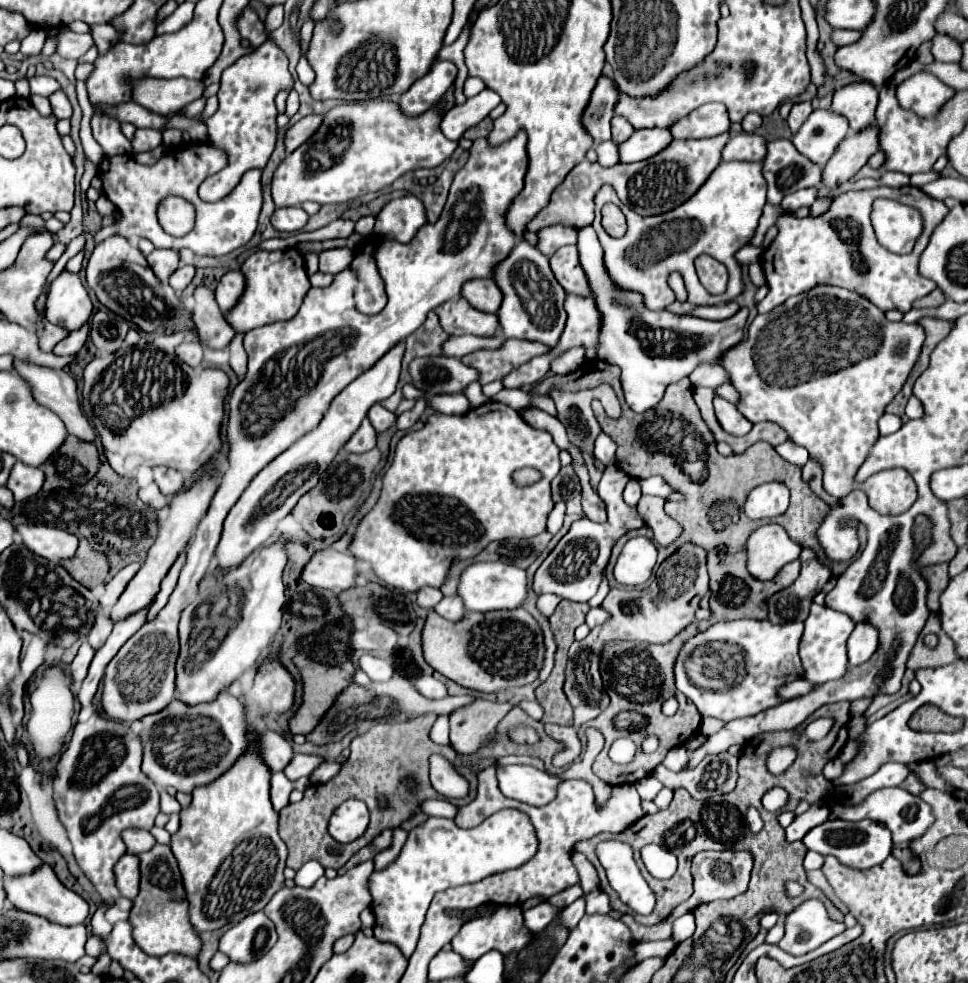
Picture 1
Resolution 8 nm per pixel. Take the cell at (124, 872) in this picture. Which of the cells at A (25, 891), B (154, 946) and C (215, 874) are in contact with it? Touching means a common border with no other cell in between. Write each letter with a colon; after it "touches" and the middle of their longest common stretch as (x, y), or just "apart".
A: apart
B: touches (139, 878)
C: apart

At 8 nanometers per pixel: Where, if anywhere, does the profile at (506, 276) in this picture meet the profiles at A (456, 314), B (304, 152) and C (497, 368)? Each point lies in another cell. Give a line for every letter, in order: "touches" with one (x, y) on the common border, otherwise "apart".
A: touches (498, 322)
B: apart
C: touches (530, 340)

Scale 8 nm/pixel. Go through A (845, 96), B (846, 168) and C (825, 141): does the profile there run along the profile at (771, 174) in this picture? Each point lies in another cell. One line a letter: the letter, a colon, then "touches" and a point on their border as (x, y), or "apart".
A: apart
B: touches (821, 176)
C: touches (804, 155)

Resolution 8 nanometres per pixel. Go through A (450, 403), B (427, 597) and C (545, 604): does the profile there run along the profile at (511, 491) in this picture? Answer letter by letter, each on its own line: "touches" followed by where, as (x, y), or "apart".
A: touches (453, 414)
B: touches (428, 586)
C: apart

